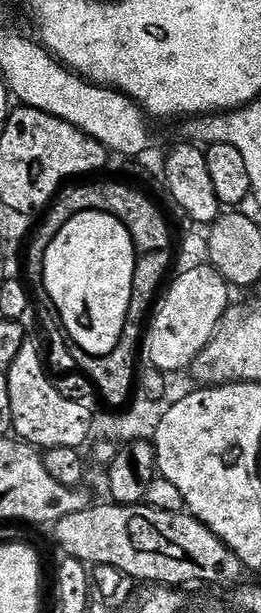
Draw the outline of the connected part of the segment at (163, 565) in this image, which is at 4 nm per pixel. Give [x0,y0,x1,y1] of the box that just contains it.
[54,504,245,588]

